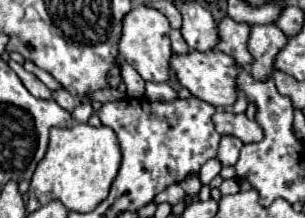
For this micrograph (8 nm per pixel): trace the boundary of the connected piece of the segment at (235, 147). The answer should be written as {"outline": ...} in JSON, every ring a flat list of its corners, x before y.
{"outline":[[223,135,223,137,221,137,221,143,219,143,217,159,219,159,223,165,235,165,241,147,243,147,243,141,241,141,241,139]]}

